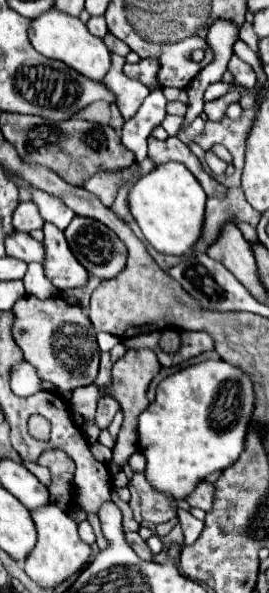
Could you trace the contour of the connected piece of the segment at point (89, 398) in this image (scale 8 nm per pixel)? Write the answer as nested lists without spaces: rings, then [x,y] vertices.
[[[89,385],[89,387],[79,387],[77,391],[73,391],[73,397],[71,397],[71,407],[73,411],[77,411],[79,415],[87,417],[87,419],[93,419],[93,413],[95,413],[95,407],[97,407],[97,399],[101,397],[103,391],[99,391],[95,385]]]

